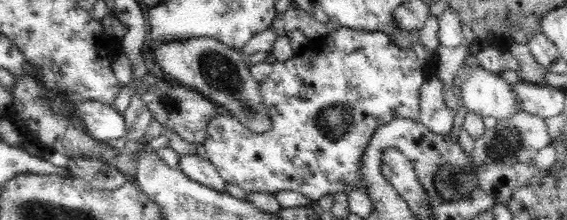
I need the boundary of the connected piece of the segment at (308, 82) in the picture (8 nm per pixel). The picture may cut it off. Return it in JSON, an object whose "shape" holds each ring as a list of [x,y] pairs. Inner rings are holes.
{"shape":[[[338,27],[319,40],[310,40],[308,46],[298,54],[294,55],[290,60],[276,61],[270,64],[262,61],[252,65],[249,70],[254,80],[258,81],[258,91],[262,95],[262,103],[264,107],[270,111],[270,121],[272,121],[272,128],[266,134],[255,134],[250,132],[246,126],[234,119],[230,115],[219,114],[214,118],[207,129],[206,141],[202,145],[202,153],[204,158],[214,164],[222,179],[231,185],[238,185],[243,188],[246,194],[253,192],[272,193],[280,192],[280,190],[295,190],[304,194],[312,201],[318,201],[326,194],[336,194],[336,192],[343,192],[350,186],[360,189],[366,193],[366,185],[363,184],[362,174],[360,173],[361,161],[364,150],[367,148],[374,132],[383,124],[391,122],[396,118],[406,118],[408,120],[418,121],[420,118],[420,102],[419,94],[422,83],[429,74],[432,62],[428,60],[428,49],[424,44],[412,44],[408,48],[400,48],[394,44],[393,39],[385,32],[368,32],[361,30],[354,30],[352,28]]]}

